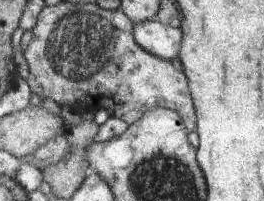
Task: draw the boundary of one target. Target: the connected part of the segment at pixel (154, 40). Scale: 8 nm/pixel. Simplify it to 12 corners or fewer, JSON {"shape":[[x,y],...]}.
{"shape":[[155,19],[134,24],[143,49],[164,60],[179,57],[181,28]]}

